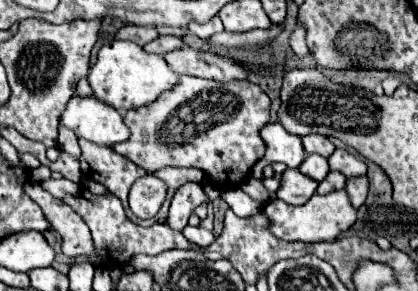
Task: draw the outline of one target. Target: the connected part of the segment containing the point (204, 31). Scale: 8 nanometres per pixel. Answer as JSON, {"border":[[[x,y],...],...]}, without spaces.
{"border":[[[214,16],[214,18],[212,18],[210,22],[206,22],[206,24],[190,22],[190,24],[188,24],[188,30],[190,30],[192,34],[200,36],[200,38],[210,38],[210,36],[214,36],[214,34],[222,32],[222,30],[224,30],[224,26],[222,26],[220,18],[218,18],[218,16]]]}

